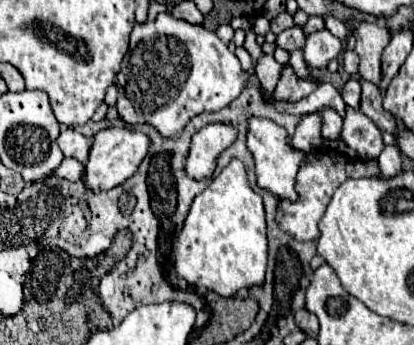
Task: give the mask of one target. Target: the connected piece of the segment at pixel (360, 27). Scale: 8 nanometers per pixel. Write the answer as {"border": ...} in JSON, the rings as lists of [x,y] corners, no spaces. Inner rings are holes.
{"border":[[[361,22],[361,24],[351,24],[357,44],[355,52],[361,58],[359,64],[359,76],[363,80],[373,82],[375,86],[381,84],[381,52],[391,40],[391,32],[385,26]]]}

